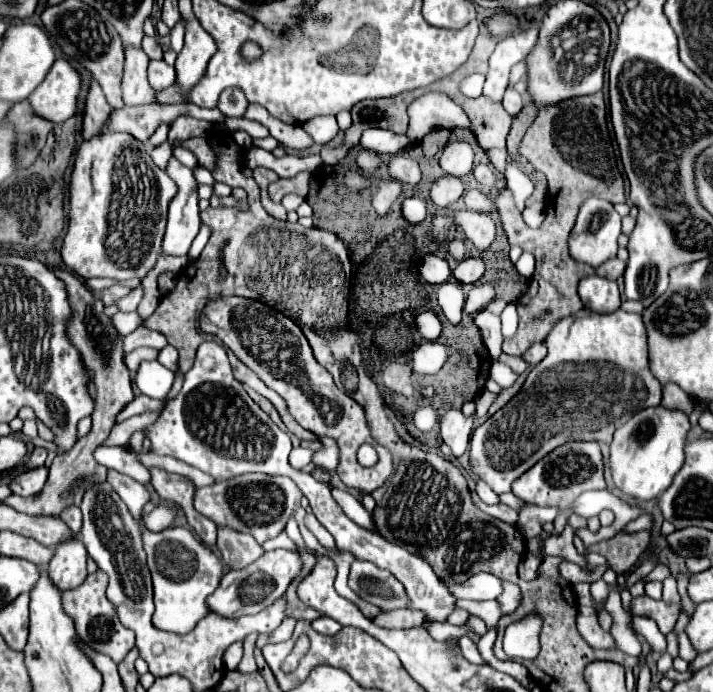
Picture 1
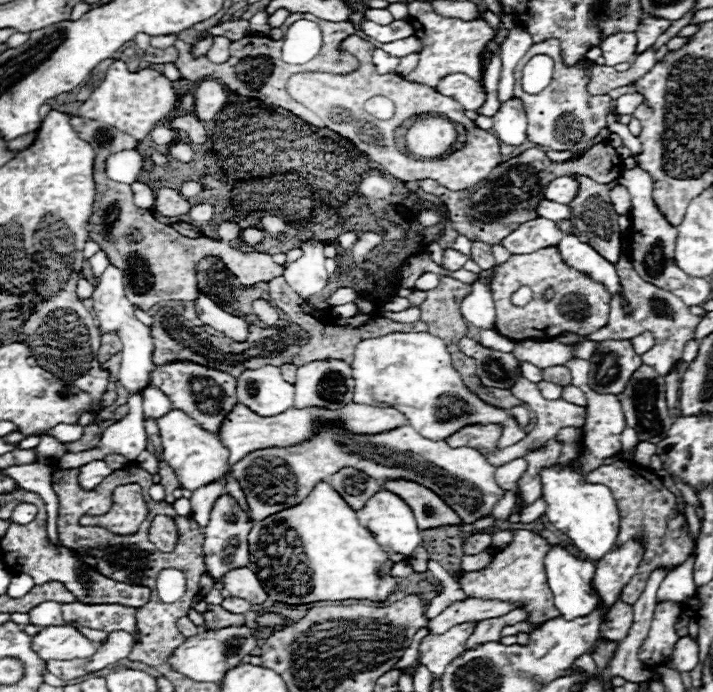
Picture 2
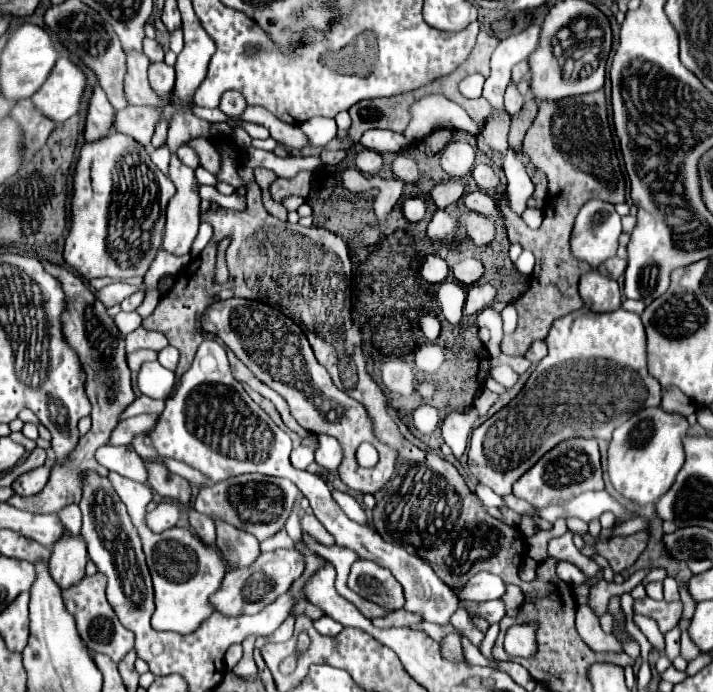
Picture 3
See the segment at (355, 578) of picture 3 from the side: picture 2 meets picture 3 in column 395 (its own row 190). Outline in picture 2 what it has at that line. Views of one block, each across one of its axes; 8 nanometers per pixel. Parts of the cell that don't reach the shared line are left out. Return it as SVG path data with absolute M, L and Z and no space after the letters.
M574 174L574 180L582 184L582 188L578 188L578 196L570 202L570 212L574 212L574 216L570 216L574 232L578 240L586 240L586 244L590 244L600 256L604 256L614 264L620 256L620 228L618 228L618 214L614 212L614 206L610 202L610 188L582 174Z

